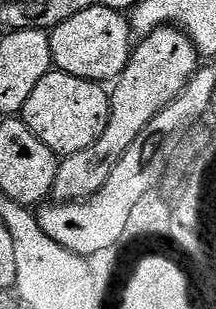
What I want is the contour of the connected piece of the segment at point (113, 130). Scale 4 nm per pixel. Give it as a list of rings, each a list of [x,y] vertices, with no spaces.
[[[177,28],[156,29],[138,42],[133,46],[130,62],[113,82],[110,118],[108,127],[104,127],[104,135],[100,135],[92,147],[84,147],[84,151],[76,151],[76,155],[59,160],[52,194],[55,202],[87,201],[96,195],[96,191],[108,183],[108,175],[112,175],[112,167],[120,163],[124,151],[136,143],[136,135],[140,135],[140,131],[144,131],[144,127],[148,127],[148,123],[152,123],[152,119],[156,119],[164,107],[171,105],[186,90],[186,84],[200,68],[197,47],[188,34]]]

